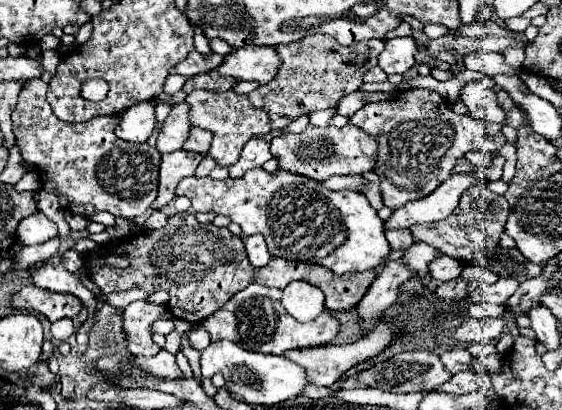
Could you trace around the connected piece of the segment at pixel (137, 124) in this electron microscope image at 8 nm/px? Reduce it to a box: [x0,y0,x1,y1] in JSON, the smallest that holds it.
[116,103,156,143]

